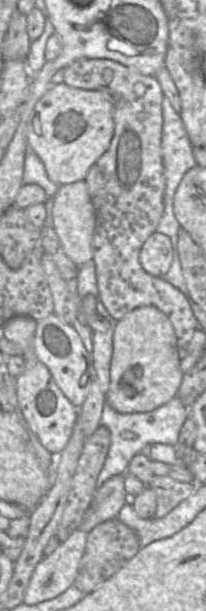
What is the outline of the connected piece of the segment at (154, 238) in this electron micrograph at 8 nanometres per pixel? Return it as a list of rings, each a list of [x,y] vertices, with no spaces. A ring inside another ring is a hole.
[[[154,232],[143,243],[139,261],[143,269],[155,277],[164,276],[173,261],[172,243],[168,236]]]

